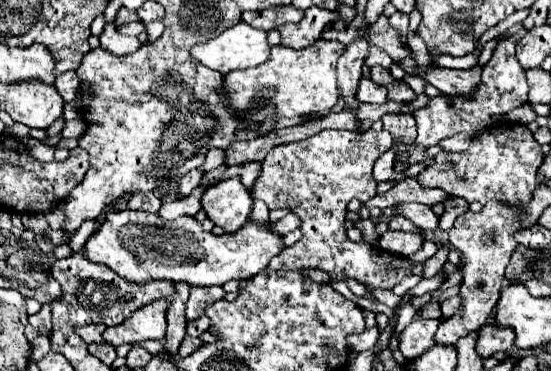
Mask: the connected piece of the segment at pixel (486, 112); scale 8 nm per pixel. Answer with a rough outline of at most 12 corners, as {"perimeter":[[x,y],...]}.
{"perimeter":[[522,28],[498,42],[474,98],[432,98],[414,112],[414,146],[478,134],[528,102],[514,54]]}

